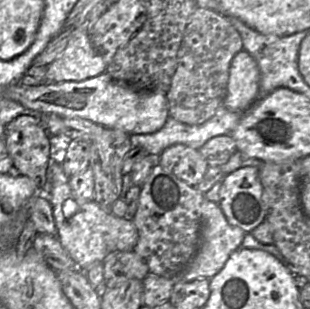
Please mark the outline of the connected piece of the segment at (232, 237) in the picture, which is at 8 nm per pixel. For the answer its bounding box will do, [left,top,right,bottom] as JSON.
[176,198,246,281]

